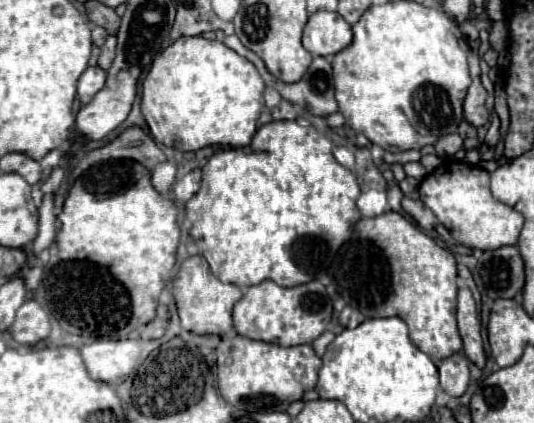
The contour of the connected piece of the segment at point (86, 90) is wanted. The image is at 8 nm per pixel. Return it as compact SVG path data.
M87 67L81 73L79 85L77 85L77 97L81 105L87 105L87 101L91 101L91 97L103 87L105 79L107 79L107 73L103 73L103 69L99 67Z

